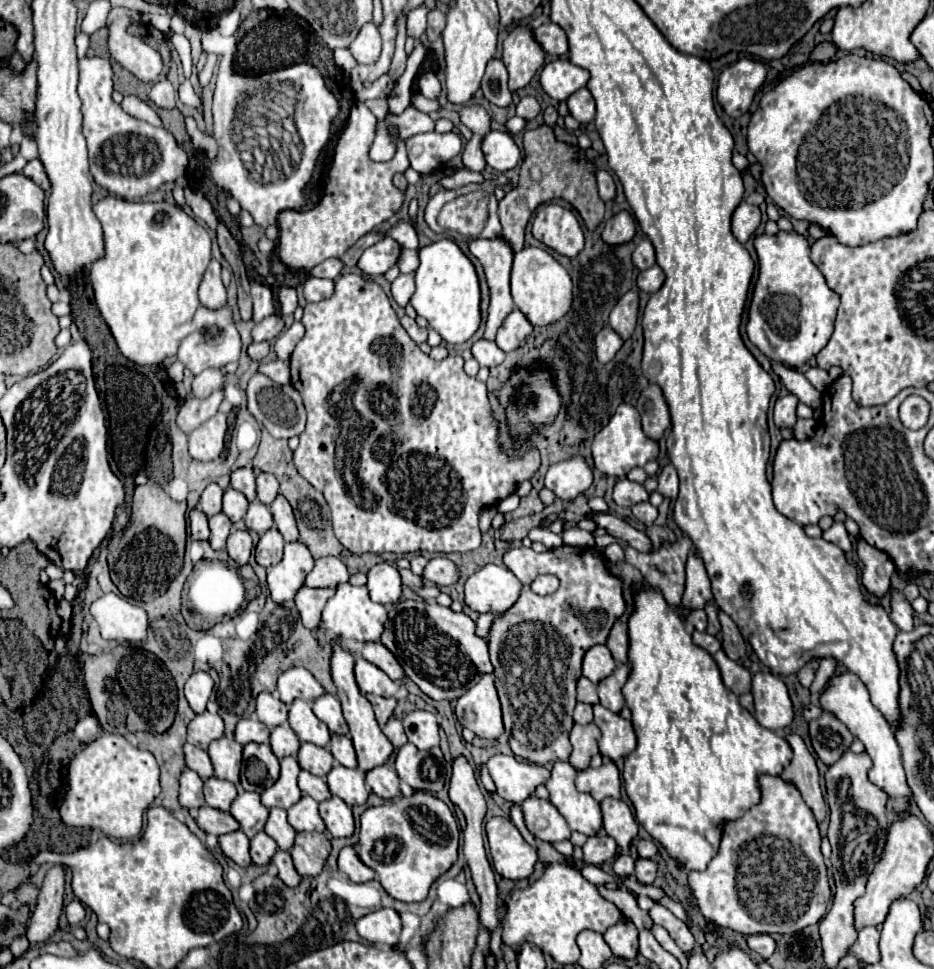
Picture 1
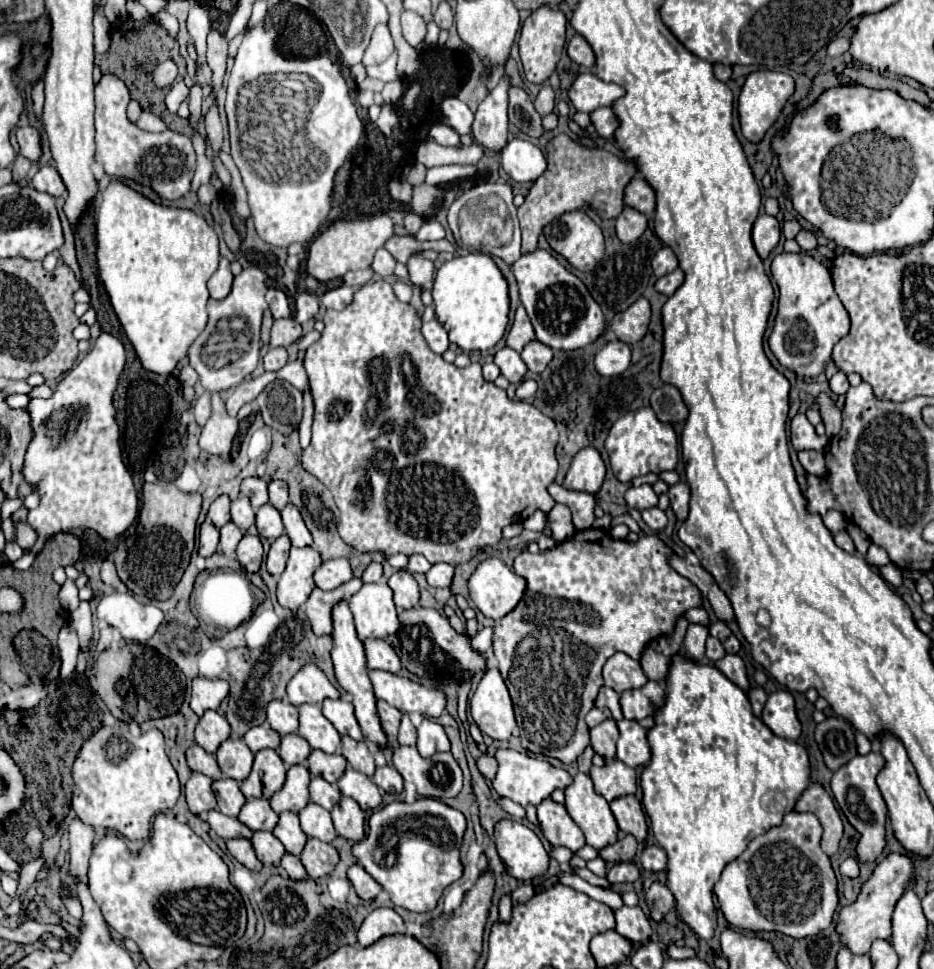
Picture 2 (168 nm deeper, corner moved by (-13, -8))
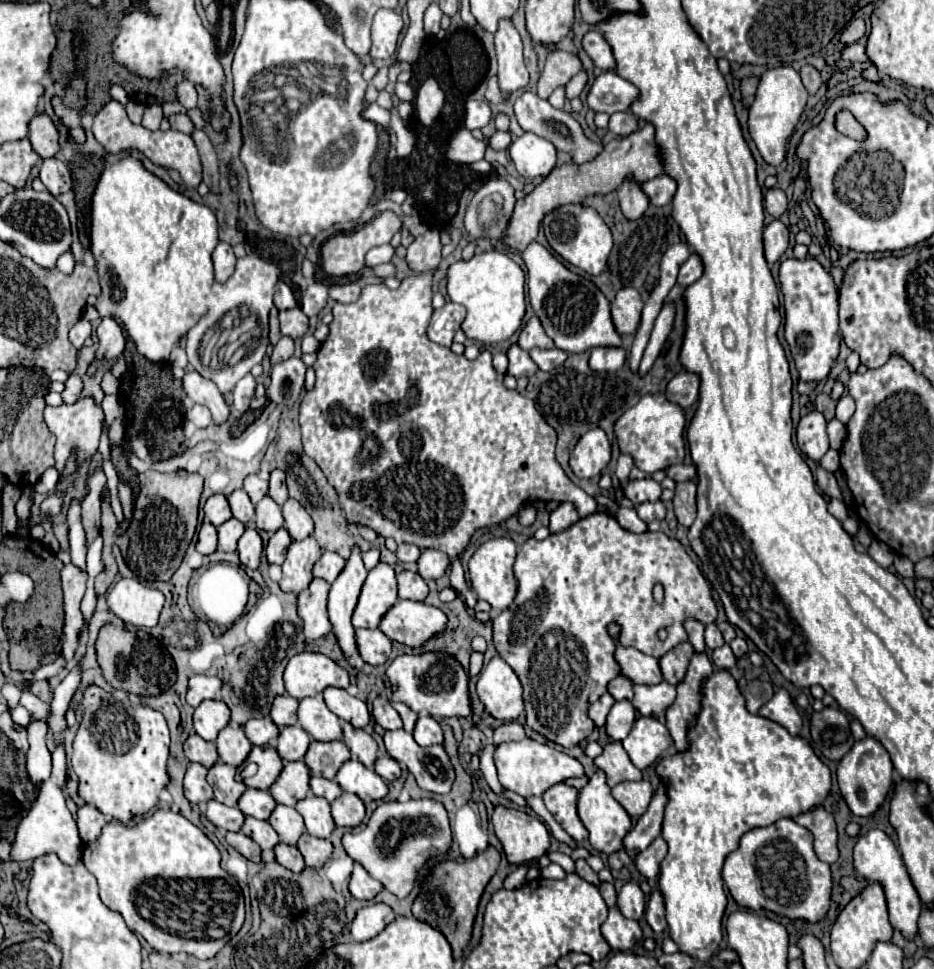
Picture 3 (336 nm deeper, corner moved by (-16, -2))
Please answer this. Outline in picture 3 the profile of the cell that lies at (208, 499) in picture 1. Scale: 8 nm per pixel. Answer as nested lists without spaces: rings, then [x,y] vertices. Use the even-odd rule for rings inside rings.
[[[214,494],[206,500],[204,504],[204,516],[206,520],[210,520],[214,526],[220,526],[222,522],[230,520],[232,518],[232,512],[230,512],[230,506],[228,506],[228,500],[226,496],[222,494]]]

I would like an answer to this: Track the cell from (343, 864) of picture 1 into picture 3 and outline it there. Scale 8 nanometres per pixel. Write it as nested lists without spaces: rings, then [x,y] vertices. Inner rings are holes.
[[[354,864],[354,872],[350,878],[350,894],[358,900],[370,902],[376,898],[376,894],[382,890],[382,884],[374,880],[360,864]]]

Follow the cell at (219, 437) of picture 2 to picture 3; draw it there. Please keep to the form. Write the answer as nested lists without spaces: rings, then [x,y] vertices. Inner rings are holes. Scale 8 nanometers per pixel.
[[[188,370],[184,374],[182,382],[184,382],[184,390],[192,402],[200,402],[210,408],[214,424],[222,424],[228,418],[230,406],[224,402],[224,396],[220,394],[220,390],[216,388],[216,384],[212,380],[200,376],[196,370]]]

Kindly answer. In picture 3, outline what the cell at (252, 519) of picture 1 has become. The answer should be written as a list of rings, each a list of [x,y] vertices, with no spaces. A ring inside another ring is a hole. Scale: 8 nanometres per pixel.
[[[264,496],[256,504],[256,526],[266,532],[276,532],[278,528],[284,526],[282,508],[270,496]]]

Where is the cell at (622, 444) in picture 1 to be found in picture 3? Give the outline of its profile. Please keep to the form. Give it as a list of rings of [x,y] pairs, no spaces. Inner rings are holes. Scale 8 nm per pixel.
[[[664,392],[646,394],[640,402],[628,408],[616,422],[614,432],[622,452],[628,452],[634,458],[634,464],[652,474],[656,470],[666,470],[672,464],[682,464],[686,456],[684,448],[684,428],[686,428],[686,414],[684,410],[670,402]]]

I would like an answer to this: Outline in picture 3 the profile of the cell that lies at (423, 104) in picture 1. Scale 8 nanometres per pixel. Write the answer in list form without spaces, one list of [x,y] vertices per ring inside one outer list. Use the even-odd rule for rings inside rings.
[[[500,20],[494,34],[498,54],[498,82],[504,92],[516,92],[528,84],[528,70],[522,60],[522,38],[510,20]]]

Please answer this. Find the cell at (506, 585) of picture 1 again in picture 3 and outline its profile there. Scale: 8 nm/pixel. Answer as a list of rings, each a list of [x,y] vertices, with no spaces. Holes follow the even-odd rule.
[[[502,536],[502,538],[490,538],[486,540],[470,558],[468,562],[468,576],[470,576],[470,586],[474,594],[480,600],[486,600],[494,610],[506,610],[514,596],[516,596],[516,578],[512,572],[512,564],[516,558],[516,544],[512,538]]]

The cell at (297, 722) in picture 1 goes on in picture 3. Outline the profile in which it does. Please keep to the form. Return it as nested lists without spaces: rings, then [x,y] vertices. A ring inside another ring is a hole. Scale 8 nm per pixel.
[[[322,694],[312,698],[302,698],[298,706],[298,724],[314,738],[322,742],[340,740],[342,726],[340,718],[328,710]]]

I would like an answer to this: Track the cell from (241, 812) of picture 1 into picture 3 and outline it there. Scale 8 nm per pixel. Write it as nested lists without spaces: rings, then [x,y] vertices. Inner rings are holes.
[[[248,788],[238,800],[238,808],[246,816],[254,816],[254,818],[260,818],[260,820],[266,820],[272,814],[274,806],[276,806],[276,802],[274,802],[274,798],[268,790]]]

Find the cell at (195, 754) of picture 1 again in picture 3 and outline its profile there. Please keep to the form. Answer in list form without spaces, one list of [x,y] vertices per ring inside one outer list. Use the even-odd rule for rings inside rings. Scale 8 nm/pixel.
[[[190,734],[188,740],[184,742],[184,754],[190,762],[198,762],[206,768],[212,768],[218,760],[218,752],[216,752],[216,744],[214,742],[206,742],[204,738],[200,738],[198,734]]]

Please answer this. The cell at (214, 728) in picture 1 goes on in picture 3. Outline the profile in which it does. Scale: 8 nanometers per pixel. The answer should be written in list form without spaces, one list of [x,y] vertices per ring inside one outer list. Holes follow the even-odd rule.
[[[204,700],[194,710],[194,730],[204,740],[216,740],[218,732],[228,724],[230,710],[220,700]]]

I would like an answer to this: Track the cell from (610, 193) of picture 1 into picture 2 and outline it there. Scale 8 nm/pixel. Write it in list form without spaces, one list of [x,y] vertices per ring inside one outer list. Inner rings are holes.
[[[639,172],[633,174],[631,182],[627,184],[623,200],[625,200],[625,206],[635,208],[645,216],[651,216],[655,210],[655,192],[649,188],[649,184],[643,180]]]

